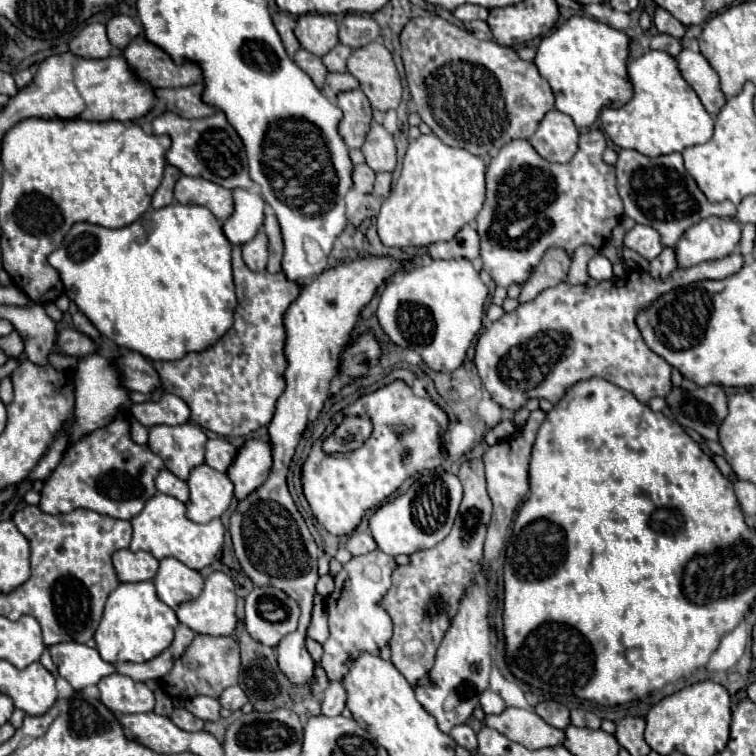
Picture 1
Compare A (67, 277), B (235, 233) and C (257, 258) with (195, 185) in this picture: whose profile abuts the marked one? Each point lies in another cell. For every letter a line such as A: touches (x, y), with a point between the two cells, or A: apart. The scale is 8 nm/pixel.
A: touches (202, 206)
B: touches (233, 206)
C: apart

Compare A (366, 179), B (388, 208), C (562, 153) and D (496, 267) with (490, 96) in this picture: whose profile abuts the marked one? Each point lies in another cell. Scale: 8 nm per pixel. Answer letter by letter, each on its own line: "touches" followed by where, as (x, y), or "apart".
A: apart
B: touches (457, 147)
C: touches (539, 122)
D: touches (509, 142)

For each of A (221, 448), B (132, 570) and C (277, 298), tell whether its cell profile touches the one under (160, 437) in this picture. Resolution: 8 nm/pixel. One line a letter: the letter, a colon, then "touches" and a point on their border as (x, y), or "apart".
A: touches (204, 449)
B: apart
C: touches (197, 424)

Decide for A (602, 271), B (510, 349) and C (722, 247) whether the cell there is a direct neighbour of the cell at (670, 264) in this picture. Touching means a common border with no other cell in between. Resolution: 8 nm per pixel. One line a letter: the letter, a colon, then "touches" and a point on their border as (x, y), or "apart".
A: apart
B: touches (661, 278)
C: touches (676, 256)

